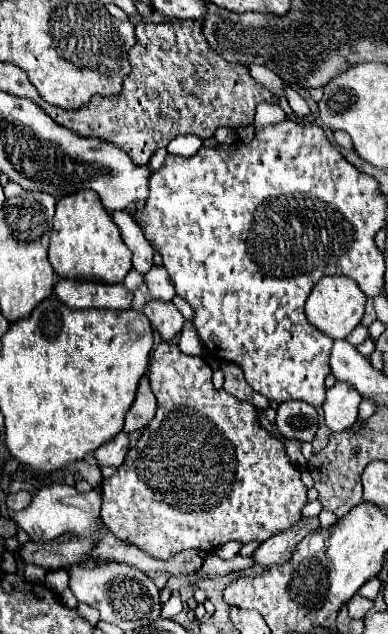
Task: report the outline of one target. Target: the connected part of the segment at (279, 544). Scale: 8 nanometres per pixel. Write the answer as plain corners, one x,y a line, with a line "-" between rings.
299,520
293,528
287,528
285,532
279,532
271,540
259,544
259,548
251,554
255,566
269,568
273,564
285,564
291,558
293,548
315,530
319,530
319,520

